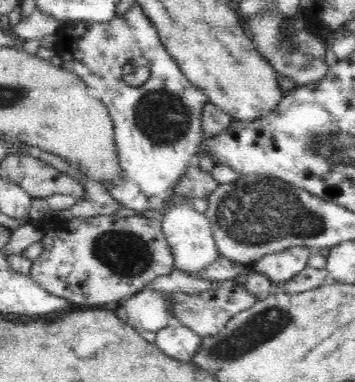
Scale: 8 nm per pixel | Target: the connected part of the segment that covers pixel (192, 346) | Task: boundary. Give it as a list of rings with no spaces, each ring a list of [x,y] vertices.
[[[174,324],[157,330],[155,345],[164,354],[184,363],[191,363],[196,356],[202,337],[182,324]]]

